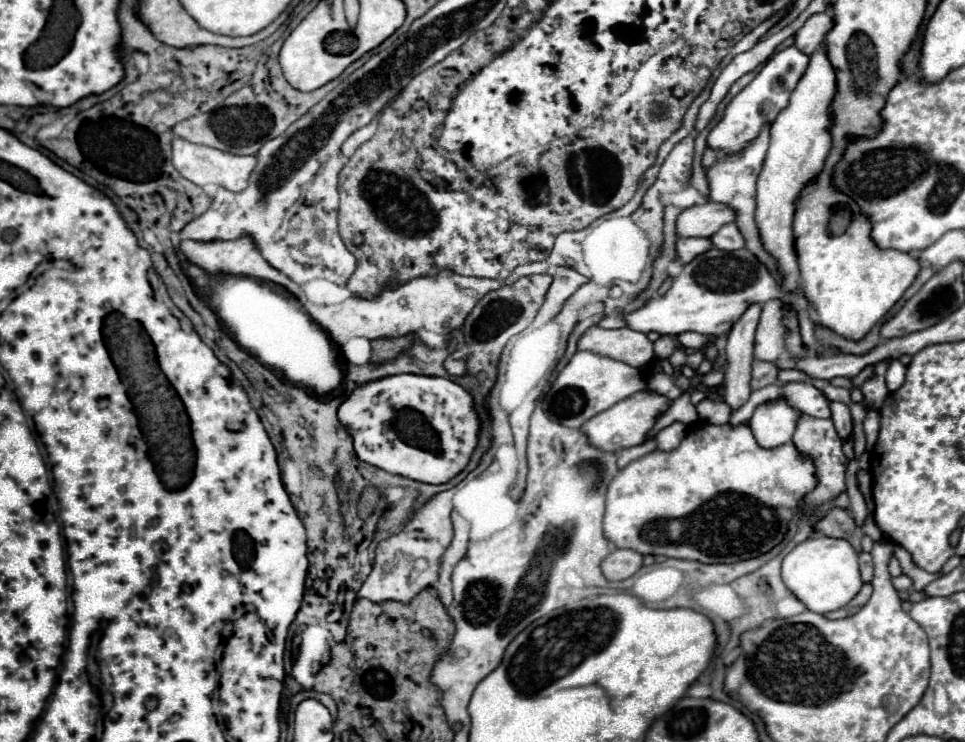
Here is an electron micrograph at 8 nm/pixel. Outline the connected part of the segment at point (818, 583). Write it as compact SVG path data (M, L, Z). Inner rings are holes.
M818 535L800 543L784 557L782 579L786 587L814 613L830 613L840 607L846 607L864 585L860 577L858 553L854 551L854 547L846 539Z

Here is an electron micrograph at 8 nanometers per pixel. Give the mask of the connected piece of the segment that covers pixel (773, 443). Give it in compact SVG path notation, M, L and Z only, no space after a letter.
M780 397L758 405L750 419L750 427L760 447L772 449L792 441L800 415L802 413L798 409L794 409L784 397Z

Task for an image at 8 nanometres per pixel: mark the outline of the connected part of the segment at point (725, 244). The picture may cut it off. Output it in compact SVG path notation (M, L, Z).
M736 223L724 225L718 233L714 233L710 237L710 241L712 241L712 245L716 249L724 249L724 251L736 251L736 249L742 249L744 247L744 237L738 231Z

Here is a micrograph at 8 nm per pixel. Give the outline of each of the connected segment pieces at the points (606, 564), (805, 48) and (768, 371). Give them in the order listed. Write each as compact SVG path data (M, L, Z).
M618 549L602 561L602 571L610 581L624 581L642 567L642 555L632 549Z
M816 13L812 15L804 27L796 33L796 47L806 53L806 55L812 55L816 53L816 49L822 47L828 31L832 29L834 25L834 19L832 19L832 13Z
M754 361L750 387L752 389L762 389L766 385L774 385L774 383L778 383L778 373L780 373L780 369L774 363L770 363L770 361Z

